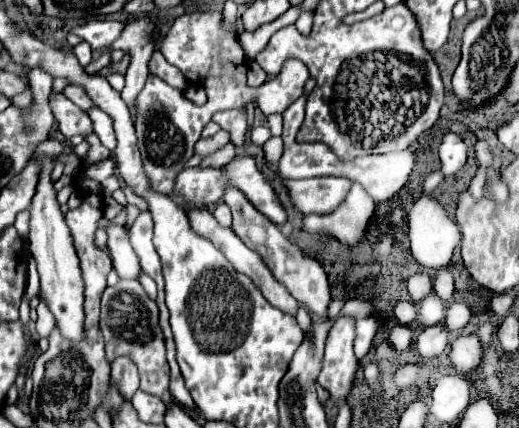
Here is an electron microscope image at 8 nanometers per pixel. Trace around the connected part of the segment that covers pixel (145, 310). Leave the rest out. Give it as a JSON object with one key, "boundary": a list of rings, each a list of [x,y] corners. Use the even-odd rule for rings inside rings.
{"boundary":[[[122,279],[116,287],[106,287],[102,295],[100,329],[106,341],[106,359],[112,363],[122,355],[130,357],[140,371],[140,389],[160,397],[172,407],[176,401],[170,393],[170,367],[166,361],[166,343],[160,327],[158,305],[146,295],[138,281]]]}

